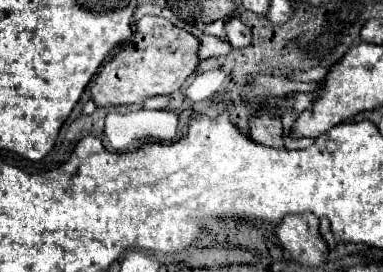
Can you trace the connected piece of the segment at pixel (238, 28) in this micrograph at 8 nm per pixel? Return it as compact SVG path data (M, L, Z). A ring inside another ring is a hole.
M231 16L229 20L225 20L225 32L233 48L243 48L251 42L251 30L237 16Z

